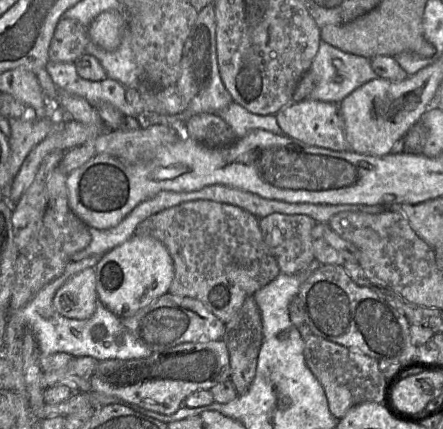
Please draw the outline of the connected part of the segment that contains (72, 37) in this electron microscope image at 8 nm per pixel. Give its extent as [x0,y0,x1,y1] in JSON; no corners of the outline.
[49,17,89,63]

